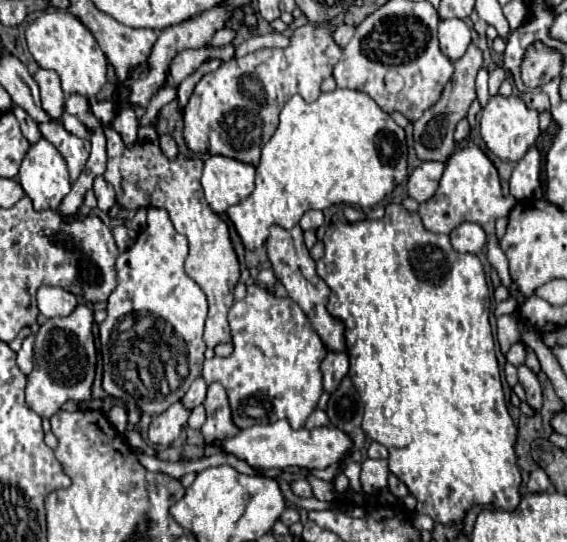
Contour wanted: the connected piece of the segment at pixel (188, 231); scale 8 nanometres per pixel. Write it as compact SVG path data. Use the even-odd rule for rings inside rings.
M69 95L65 99L65 113L75 115L87 131L103 129L107 139L107 171L105 179L115 187L115 201L119 209L147 209L159 207L169 213L173 227L189 239L189 257L185 261L185 273L205 291L209 301L209 315L205 323L205 343L207 347L215 347L217 343L231 343L231 333L227 325L227 313L233 305L233 289L239 281L239 259L231 243L229 225L211 211L203 197L201 189L201 159L187 159L177 155L177 159L167 159L159 145L151 141L137 141L135 145L125 145L121 135L113 129L103 125L89 109L89 103L81 95Z

